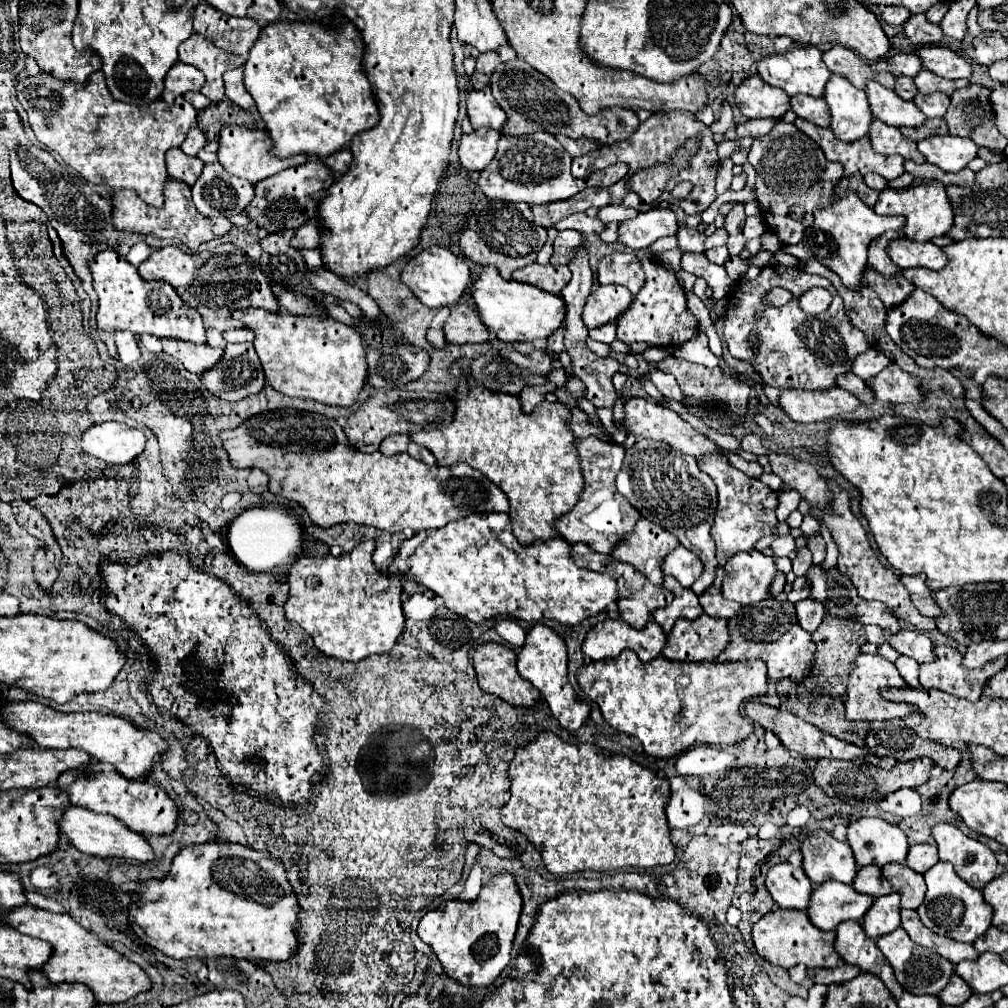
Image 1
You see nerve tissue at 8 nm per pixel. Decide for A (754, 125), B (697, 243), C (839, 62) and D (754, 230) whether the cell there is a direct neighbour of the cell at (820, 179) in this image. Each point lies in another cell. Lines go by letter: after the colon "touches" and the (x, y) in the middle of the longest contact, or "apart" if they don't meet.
A: touches (766, 132)
B: apart
C: apart
D: touches (765, 220)

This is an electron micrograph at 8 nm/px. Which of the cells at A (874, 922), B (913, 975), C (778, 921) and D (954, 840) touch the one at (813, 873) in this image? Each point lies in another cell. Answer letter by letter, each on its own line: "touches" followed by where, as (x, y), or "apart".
A: apart
B: apart
C: apart
D: apart

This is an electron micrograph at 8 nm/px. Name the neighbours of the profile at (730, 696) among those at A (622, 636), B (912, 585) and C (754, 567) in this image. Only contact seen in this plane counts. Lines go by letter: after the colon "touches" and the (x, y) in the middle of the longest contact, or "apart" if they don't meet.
A: touches (621, 652)
B: apart
C: apart

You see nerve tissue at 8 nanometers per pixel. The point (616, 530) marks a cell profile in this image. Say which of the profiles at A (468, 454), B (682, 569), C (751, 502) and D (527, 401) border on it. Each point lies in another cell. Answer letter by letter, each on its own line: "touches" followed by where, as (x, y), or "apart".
A: touches (580, 488)
B: apart
C: apart
D: apart

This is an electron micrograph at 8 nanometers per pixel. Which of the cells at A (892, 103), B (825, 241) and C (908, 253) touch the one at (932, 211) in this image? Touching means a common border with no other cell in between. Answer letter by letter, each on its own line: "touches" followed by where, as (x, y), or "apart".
A: apart
B: touches (890, 215)
C: touches (915, 240)

